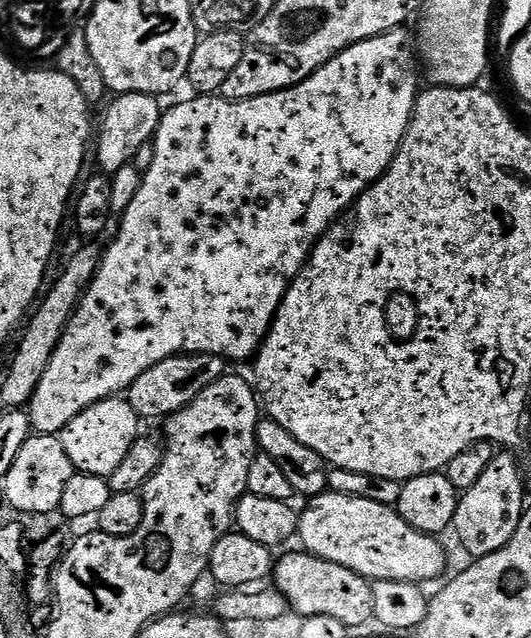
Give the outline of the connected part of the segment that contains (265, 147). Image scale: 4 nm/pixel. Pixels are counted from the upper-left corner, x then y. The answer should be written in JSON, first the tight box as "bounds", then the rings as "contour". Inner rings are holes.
{"bounds":[25,29,421,436],"contour":[[[403,29],[398,31],[387,31],[383,35],[361,41],[357,45],[345,49],[337,57],[333,57],[326,65],[321,69],[317,69],[309,76],[309,78],[305,81],[301,81],[296,87],[290,87],[284,91],[274,91],[268,95],[253,97],[252,99],[224,99],[218,94],[199,95],[198,97],[191,97],[195,99],[187,99],[184,103],[179,103],[176,107],[169,108],[168,111],[166,108],[166,110],[162,112],[159,127],[155,130],[153,146],[150,148],[150,151],[152,150],[151,164],[148,165],[147,171],[145,167],[145,170],[142,172],[143,183],[137,189],[137,197],[133,197],[133,201],[129,201],[129,209],[125,209],[125,213],[118,220],[119,232],[116,233],[115,240],[108,245],[107,251],[105,247],[105,250],[102,252],[99,268],[95,275],[91,277],[91,282],[87,284],[85,290],[80,294],[79,301],[75,304],[74,311],[71,312],[71,319],[67,322],[67,328],[63,331],[63,336],[53,353],[53,357],[49,361],[49,365],[45,369],[45,373],[41,373],[41,381],[33,393],[31,402],[28,403],[25,408],[27,418],[31,420],[31,430],[34,434],[58,436],[59,432],[65,429],[65,425],[69,425],[69,421],[73,421],[73,417],[77,417],[77,413],[89,409],[89,405],[93,405],[102,399],[114,399],[122,396],[124,392],[126,392],[127,387],[133,385],[133,381],[137,381],[137,377],[141,377],[141,373],[145,373],[145,369],[157,365],[157,361],[165,361],[174,355],[196,355],[197,353],[220,355],[221,358],[228,361],[234,361],[234,359],[250,360],[252,356],[254,356],[255,352],[258,351],[259,346],[263,343],[263,339],[267,335],[268,329],[271,328],[272,321],[275,320],[275,314],[281,305],[281,301],[285,297],[285,293],[289,289],[289,285],[299,276],[300,269],[307,263],[307,258],[310,257],[311,250],[314,249],[316,241],[327,232],[327,230],[335,223],[336,219],[350,211],[351,206],[355,204],[355,202],[359,200],[359,198],[362,197],[389,169],[389,165],[393,161],[393,157],[397,153],[397,149],[405,137],[407,126],[411,123],[411,114],[415,108],[415,98],[418,97],[421,90],[421,84],[419,84],[419,75],[421,79],[421,71],[417,66],[417,51],[413,46],[412,36],[410,39],[405,32],[406,30]]]}

